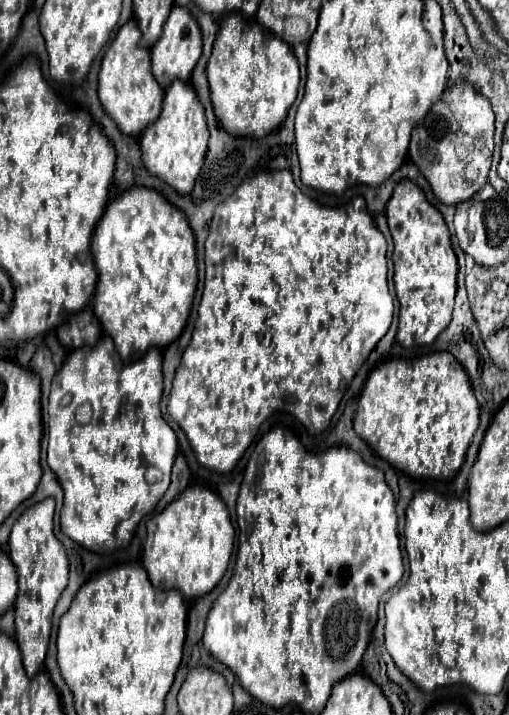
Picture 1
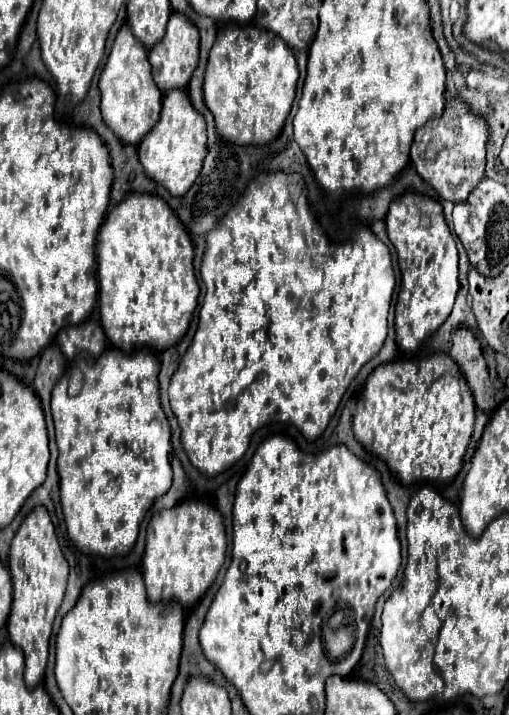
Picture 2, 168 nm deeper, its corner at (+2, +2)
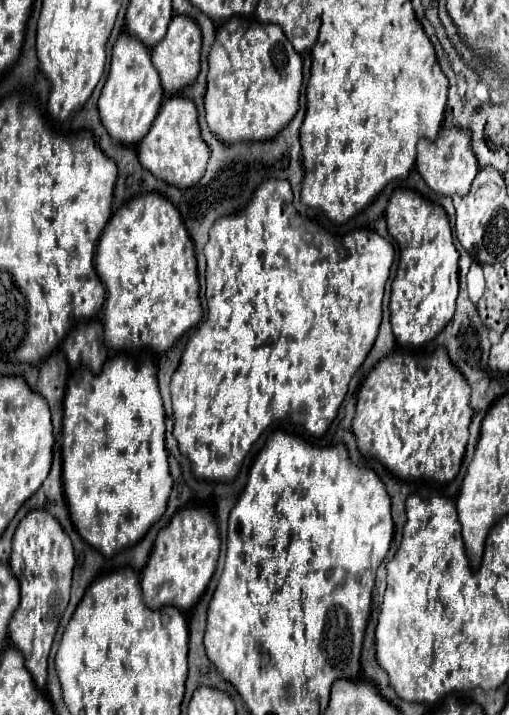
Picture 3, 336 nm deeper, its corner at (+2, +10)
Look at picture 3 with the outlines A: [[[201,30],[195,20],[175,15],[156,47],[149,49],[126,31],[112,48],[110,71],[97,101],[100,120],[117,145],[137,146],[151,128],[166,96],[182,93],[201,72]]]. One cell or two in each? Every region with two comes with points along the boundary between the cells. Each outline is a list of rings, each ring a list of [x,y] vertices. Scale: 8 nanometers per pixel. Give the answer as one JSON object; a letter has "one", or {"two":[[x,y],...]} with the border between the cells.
{"A":{"two":[[151,49],[151,63],[156,70],[159,84],[166,95]]}}

